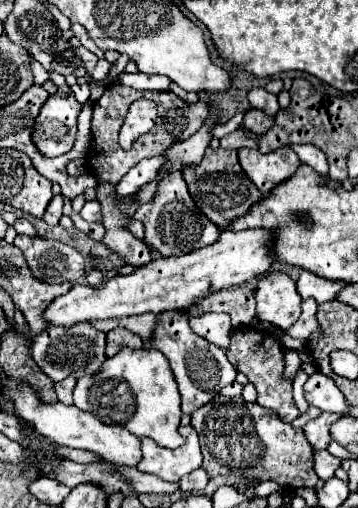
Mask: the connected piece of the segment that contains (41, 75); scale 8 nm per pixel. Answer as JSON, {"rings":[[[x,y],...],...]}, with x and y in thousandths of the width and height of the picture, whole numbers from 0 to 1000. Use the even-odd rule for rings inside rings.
{"rings":[[[81,106],[81,112],[87,114],[87,140],[92,142],[98,167],[117,167],[137,157],[137,146],[87,106]]]}

